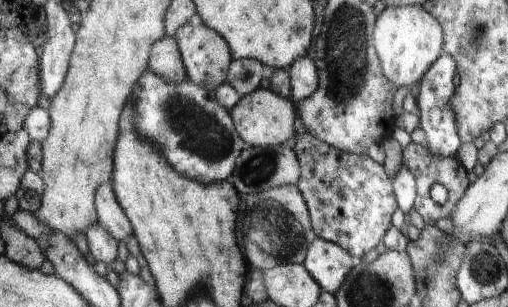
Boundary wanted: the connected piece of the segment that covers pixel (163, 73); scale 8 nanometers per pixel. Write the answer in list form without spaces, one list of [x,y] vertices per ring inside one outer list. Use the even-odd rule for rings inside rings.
[[[166,35],[152,46],[149,70],[153,71],[155,75],[159,75],[163,81],[169,81],[173,85],[188,79],[175,36]]]

